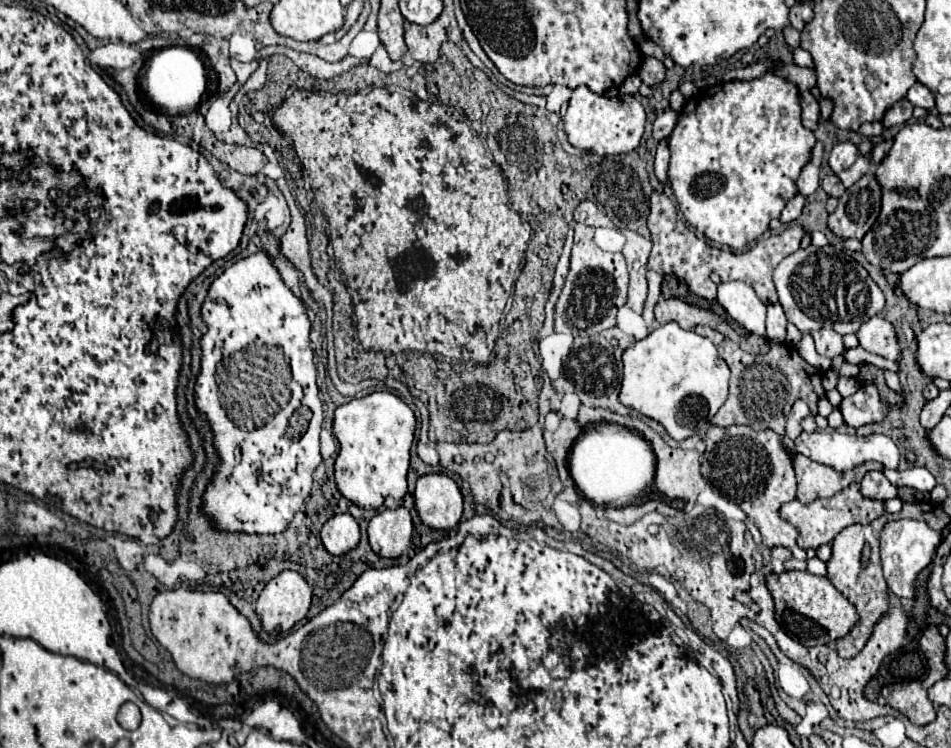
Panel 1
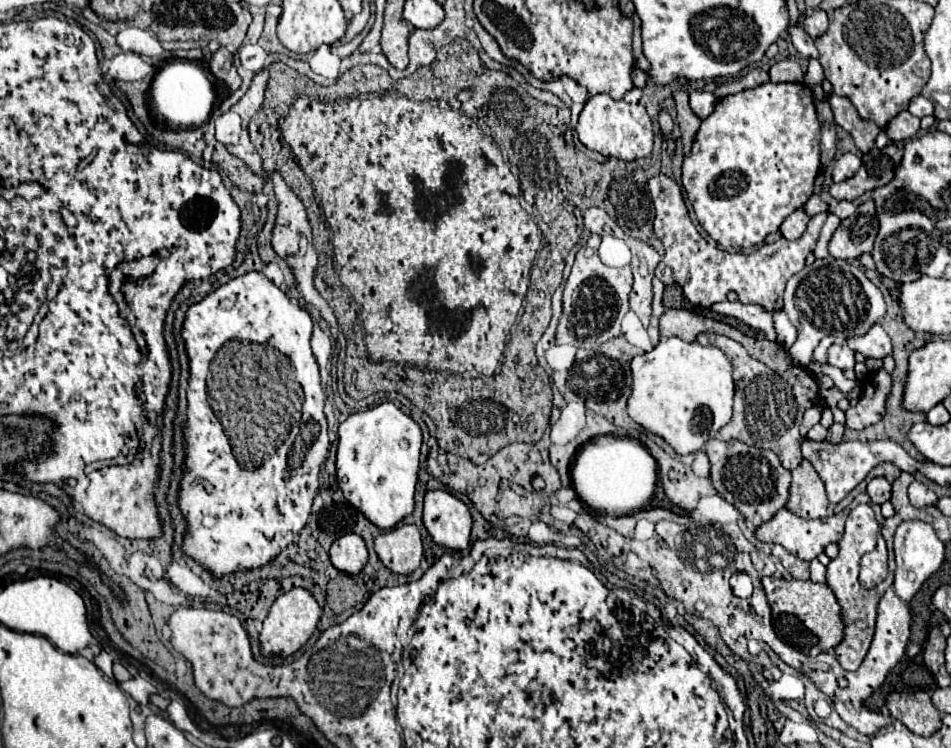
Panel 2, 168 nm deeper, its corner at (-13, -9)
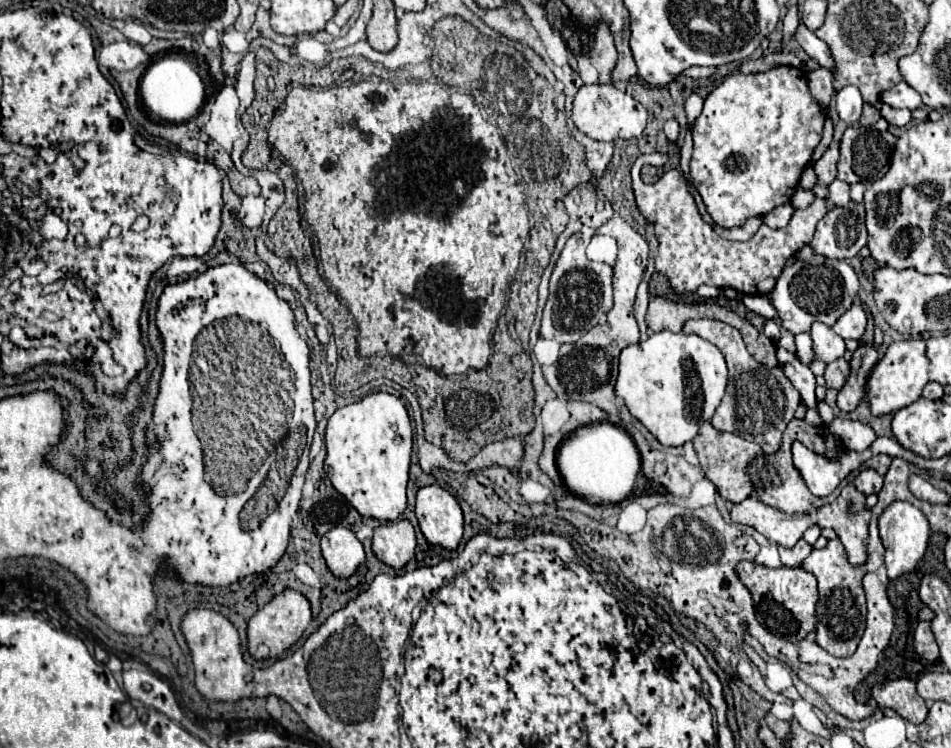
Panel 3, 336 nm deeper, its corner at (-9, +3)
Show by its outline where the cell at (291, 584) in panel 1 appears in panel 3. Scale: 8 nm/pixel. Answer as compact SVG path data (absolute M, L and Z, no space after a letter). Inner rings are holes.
M286 589L284 593L276 595L266 607L262 607L250 621L248 621L248 653L254 657L260 643L270 647L270 657L280 657L284 651L288 651L306 631L306 627L312 621L310 603L308 599L292 589Z

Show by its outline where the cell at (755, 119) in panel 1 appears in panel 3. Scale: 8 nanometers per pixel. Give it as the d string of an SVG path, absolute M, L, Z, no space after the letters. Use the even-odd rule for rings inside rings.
M772 67L764 73L736 73L724 79L704 101L704 109L696 119L694 155L690 171L708 213L722 227L738 227L750 217L762 217L794 195L804 167L812 161L812 153L822 139L824 113L808 91L808 75L796 67Z

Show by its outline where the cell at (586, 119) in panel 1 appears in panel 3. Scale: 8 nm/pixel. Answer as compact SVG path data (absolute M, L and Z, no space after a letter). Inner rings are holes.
M582 85L574 97L572 121L578 131L596 141L632 139L640 137L646 127L646 109L630 93L614 85Z

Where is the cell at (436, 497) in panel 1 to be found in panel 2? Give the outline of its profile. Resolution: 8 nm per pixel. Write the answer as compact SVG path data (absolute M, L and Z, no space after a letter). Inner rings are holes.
M434 489L424 495L424 525L434 543L458 551L468 549L472 527L470 509L446 489Z

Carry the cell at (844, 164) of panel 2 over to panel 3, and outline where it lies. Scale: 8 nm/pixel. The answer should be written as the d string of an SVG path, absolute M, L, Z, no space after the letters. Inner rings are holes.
M830 147L816 163L814 163L814 173L816 173L816 185L830 185L836 179L836 163L838 163L838 149Z

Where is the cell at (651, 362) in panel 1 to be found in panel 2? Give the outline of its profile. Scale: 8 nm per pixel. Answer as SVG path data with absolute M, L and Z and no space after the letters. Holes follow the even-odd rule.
M668 337L660 339L650 353L636 355L630 369L632 395L628 401L628 415L644 429L660 435L678 455L700 451L706 439L714 437L732 417L732 363L718 347L704 347L698 341L686 343L678 337Z

